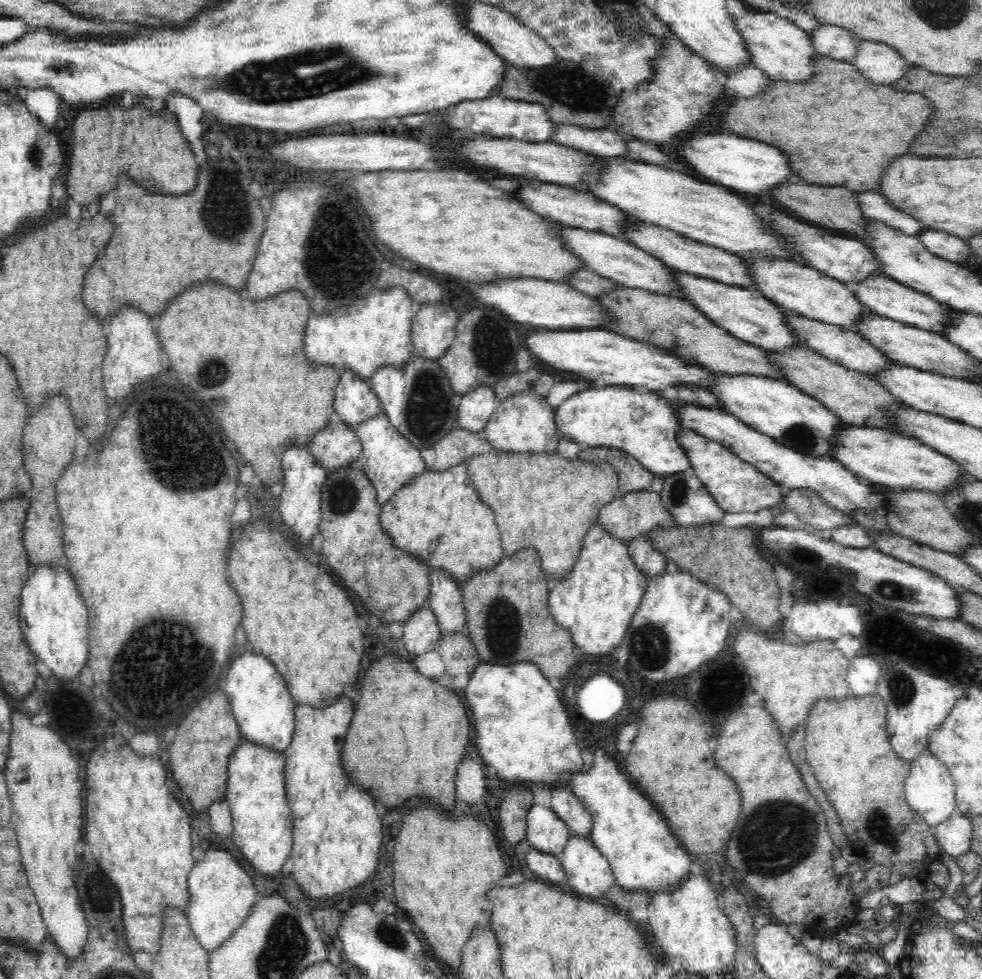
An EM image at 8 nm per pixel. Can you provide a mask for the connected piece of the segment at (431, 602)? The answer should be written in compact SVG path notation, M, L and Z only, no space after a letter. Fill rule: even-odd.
M442 569L430 570L429 581L428 606L437 618L442 636L466 632L466 611L462 604L460 586Z

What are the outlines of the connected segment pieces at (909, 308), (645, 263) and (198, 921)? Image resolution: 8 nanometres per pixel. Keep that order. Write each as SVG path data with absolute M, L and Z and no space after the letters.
M874 274L866 277L864 281L854 282L849 286L861 301L862 306L882 318L890 318L904 325L912 325L918 329L938 334L945 333L945 330L949 329L948 326L952 324L952 309L947 305L882 274Z
M560 226L560 238L568 244L568 249L580 259L580 262L584 263L584 268L614 281L616 285L649 290L651 293L662 294L666 297L684 297L680 287L677 286L675 270L667 267L661 259L654 258L654 255L638 249L624 238L564 226Z
M208 850L208 852L203 853L203 858L198 863L195 863L194 868L190 871L188 878L189 903L185 913L189 919L190 930L193 931L194 937L201 943L202 949L210 954L222 947L222 943L226 942L247 919L251 906L254 906L257 898L256 890L252 886L252 880L238 866L238 862L232 858L230 852L226 852L226 850Z

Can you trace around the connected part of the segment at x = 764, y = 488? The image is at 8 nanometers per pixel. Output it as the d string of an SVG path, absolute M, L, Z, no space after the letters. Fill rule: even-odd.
M681 429L676 437L689 458L689 466L693 474L725 513L758 512L764 508L777 509L781 504L784 488L758 471L755 466L742 461L738 455L732 454L721 443L704 438L697 431L688 429Z

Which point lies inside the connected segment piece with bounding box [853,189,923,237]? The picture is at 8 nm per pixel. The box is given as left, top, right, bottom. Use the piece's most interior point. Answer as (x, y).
(873, 204)

